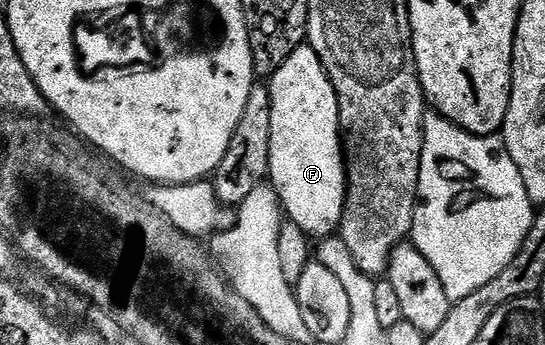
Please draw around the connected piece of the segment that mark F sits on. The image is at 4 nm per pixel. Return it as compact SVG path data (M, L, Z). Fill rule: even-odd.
M306 42L286 58L286 62L280 64L280 69L270 77L270 91L272 94L272 109L270 110L270 166L268 174L271 187L276 190L276 199L280 201L283 215L291 223L296 224L310 238L323 238L331 236L340 227L340 219L344 213L344 196L348 193L348 177L344 171L344 149L340 139L340 115L338 114L338 98L318 54L314 54L312 47Z

